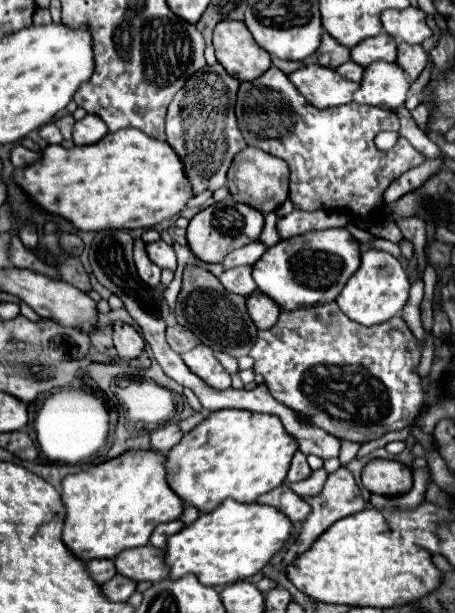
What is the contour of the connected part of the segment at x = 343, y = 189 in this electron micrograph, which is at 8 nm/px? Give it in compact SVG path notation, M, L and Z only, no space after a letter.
M275 66L253 82L241 82L235 112L249 146L261 148L291 166L289 198L297 210L333 210L355 214L355 218L381 218L387 186L399 174L425 162L425 156L403 136L389 152L377 150L373 140L381 130L399 132L399 118L393 110L355 102L319 110L305 104L301 92Z

